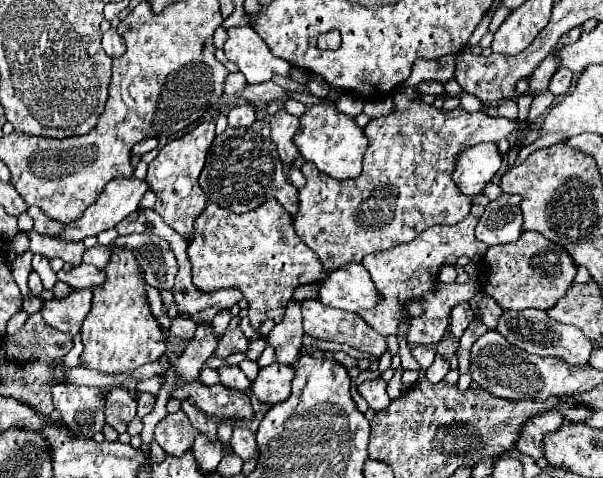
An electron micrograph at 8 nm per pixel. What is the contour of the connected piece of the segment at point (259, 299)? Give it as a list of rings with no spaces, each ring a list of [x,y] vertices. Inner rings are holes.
[[[268,199],[254,211],[242,215],[226,211],[224,207],[218,207],[216,203],[208,201],[198,219],[194,221],[194,241],[188,247],[188,255],[192,261],[192,281],[200,291],[218,291],[222,287],[242,291],[244,299],[248,301],[250,325],[254,331],[258,331],[266,319],[278,319],[286,313],[286,303],[298,285],[320,283],[328,275],[314,251],[310,251],[310,247],[298,239],[290,213],[276,199]],[[298,255],[300,263],[288,263]]]

